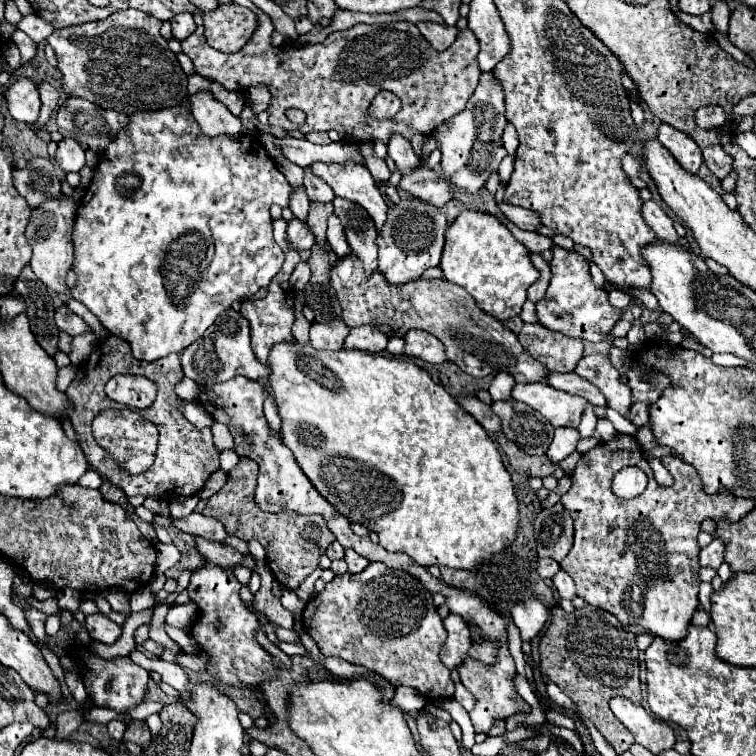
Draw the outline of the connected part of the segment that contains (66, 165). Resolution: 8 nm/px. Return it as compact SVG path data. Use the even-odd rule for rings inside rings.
M63 138L59 142L55 160L63 172L79 172L85 166L85 152L77 140Z

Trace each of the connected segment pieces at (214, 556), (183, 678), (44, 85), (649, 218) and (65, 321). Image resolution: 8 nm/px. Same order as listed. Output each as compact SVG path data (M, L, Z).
M195 536L195 544L197 544L197 550L201 552L201 556L203 556L207 562L215 564L215 566L231 568L231 566L243 562L243 556L241 556L235 548L231 548L231 546L223 544L223 542L211 542L211 540L207 540L207 538Z
M133 650L133 652L131 652L131 660L133 660L133 662L139 662L139 666L143 666L143 668L147 668L147 670L155 670L155 672L161 676L163 682L171 684L171 686L173 686L175 690L179 690L179 692L183 692L183 690L187 688L187 684L189 684L189 676L187 676L185 668L179 666L179 664L175 664L175 662L151 660L151 658L147 658L143 652L139 652L139 650Z
M41 82L41 84L37 86L37 90L39 90L39 94L41 94L43 106L41 106L41 116L39 116L39 120L35 122L35 126L43 126L43 124L47 122L47 118L51 116L51 112L55 110L55 106L59 104L59 92L57 92L49 82Z
M647 200L647 202L643 202L643 208L641 208L641 210L643 210L643 218L645 218L645 222L653 228L653 232L657 234L659 240L689 250L687 240L681 238L681 236L677 236L675 226L673 226L673 218L671 218L671 216L657 204L657 202Z
M61 306L55 312L55 322L69 336L79 336L79 334L85 334L85 332L93 332L93 328L83 318L79 318L77 314L73 314L67 306Z

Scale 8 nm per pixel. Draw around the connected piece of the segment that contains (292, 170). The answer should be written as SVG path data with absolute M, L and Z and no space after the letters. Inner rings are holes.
M281 158L281 160L276 160L279 170L287 178L287 181L294 187L303 187L304 169L297 166L295 163L287 160L286 158Z

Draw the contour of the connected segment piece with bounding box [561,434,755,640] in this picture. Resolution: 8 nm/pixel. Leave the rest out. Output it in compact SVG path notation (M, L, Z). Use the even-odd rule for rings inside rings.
M619 434L609 444L603 442L581 456L571 474L573 486L561 498L563 506L571 512L571 518L575 522L575 544L571 552L563 558L561 568L573 576L579 596L583 596L591 606L615 614L623 628L627 628L629 632L649 632L665 640L683 640L691 616L699 606L699 524L705 518L713 518L717 522L723 516L727 516L729 520L739 520L755 508L755 500L735 498L731 494L705 494L703 486L699 484L699 472L695 472L695 468L683 464L683 460L675 456L663 457L662 463L673 474L673 486L669 488L657 484L653 470L649 468L649 462L643 454L643 448L631 434ZM625 466L637 466L649 476L647 490L631 500L619 498L611 490L613 476Z

